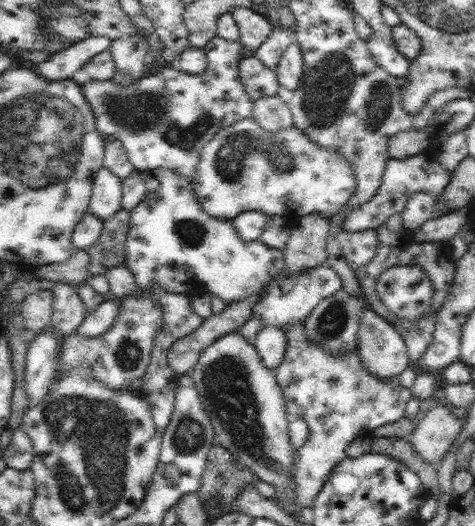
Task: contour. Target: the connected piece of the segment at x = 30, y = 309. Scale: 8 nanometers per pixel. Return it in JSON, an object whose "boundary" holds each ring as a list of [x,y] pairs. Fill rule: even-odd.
{"boundary":[[[35,291],[19,304],[19,314],[25,330],[39,334],[54,326],[52,319],[52,291]]]}

